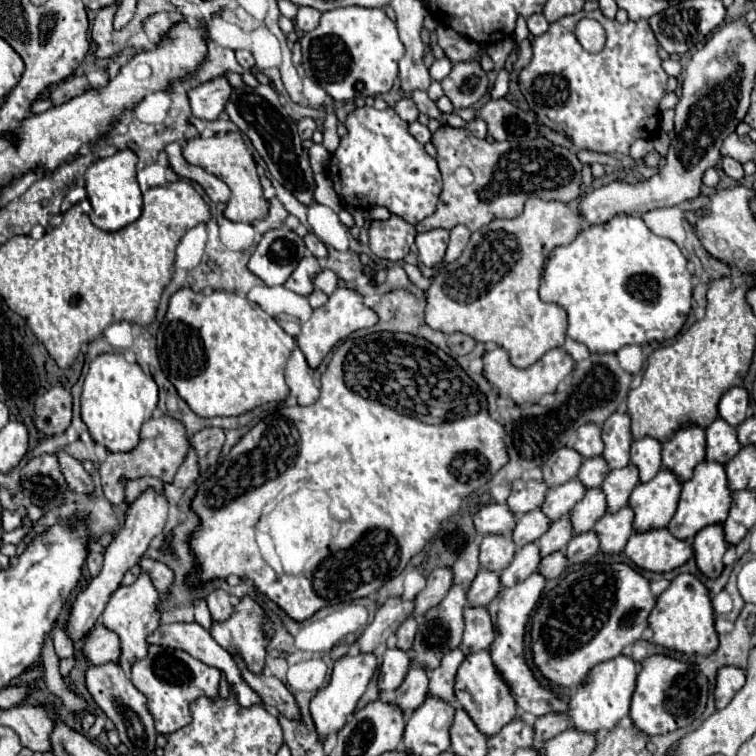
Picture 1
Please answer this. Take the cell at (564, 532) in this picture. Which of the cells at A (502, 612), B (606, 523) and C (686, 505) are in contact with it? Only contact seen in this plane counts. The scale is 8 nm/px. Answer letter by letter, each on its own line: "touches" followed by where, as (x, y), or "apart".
A: apart
B: apart
C: apart

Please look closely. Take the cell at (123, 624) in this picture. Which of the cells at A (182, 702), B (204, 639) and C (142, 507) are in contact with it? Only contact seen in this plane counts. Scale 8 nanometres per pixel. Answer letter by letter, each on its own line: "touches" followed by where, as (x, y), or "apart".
A: touches (141, 659)
B: touches (150, 634)
C: touches (106, 602)

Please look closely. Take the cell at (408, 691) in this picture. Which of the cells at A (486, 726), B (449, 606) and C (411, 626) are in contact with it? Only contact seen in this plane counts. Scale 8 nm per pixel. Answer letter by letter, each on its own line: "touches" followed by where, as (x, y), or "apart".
A: apart
B: touches (420, 667)
C: apart

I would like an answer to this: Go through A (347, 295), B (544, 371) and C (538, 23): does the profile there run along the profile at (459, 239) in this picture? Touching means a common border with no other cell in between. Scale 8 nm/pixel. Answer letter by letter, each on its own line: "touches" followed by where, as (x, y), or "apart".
A: apart
B: apart
C: apart

